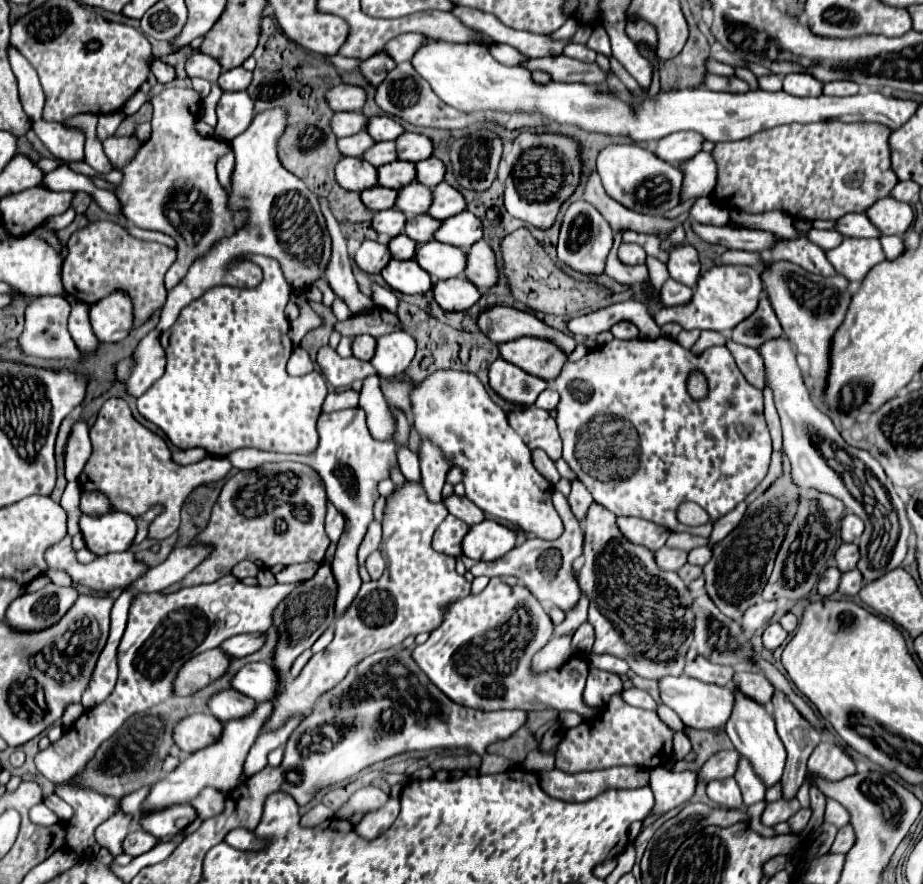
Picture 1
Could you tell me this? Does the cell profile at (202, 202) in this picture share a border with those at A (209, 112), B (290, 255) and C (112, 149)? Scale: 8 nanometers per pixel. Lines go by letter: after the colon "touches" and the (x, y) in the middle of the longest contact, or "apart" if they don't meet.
A: touches (200, 107)
B: touches (219, 240)
C: touches (133, 158)

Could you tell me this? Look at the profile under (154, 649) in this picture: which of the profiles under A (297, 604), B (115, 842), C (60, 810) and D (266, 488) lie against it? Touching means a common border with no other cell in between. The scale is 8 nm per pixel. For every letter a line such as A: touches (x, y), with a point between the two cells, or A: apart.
A: touches (281, 602)
B: touches (98, 826)
C: touches (68, 804)
D: touches (196, 584)

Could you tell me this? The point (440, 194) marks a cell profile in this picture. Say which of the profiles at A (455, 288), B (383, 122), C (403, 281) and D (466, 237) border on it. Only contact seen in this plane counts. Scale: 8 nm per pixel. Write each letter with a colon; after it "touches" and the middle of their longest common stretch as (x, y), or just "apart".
A: apart
B: apart
C: apart
D: touches (454, 215)

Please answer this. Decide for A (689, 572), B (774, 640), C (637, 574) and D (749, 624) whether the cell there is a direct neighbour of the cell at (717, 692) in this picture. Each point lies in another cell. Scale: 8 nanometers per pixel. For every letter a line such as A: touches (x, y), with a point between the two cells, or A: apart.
A: apart
B: apart
C: touches (668, 675)
D: apart

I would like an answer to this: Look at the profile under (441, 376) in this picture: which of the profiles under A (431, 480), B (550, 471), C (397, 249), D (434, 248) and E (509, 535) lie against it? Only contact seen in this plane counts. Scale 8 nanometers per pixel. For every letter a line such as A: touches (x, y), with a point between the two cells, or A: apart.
A: touches (438, 450)
B: touches (540, 471)
C: apart
D: apart
E: touches (508, 524)

